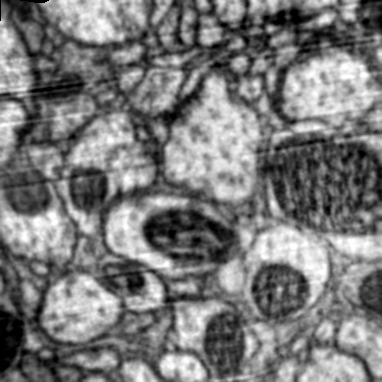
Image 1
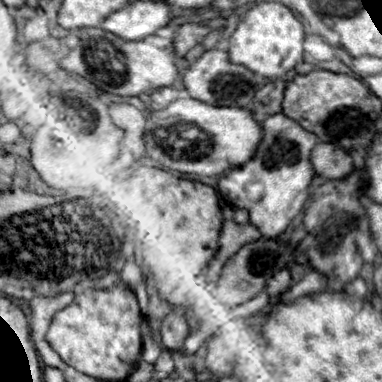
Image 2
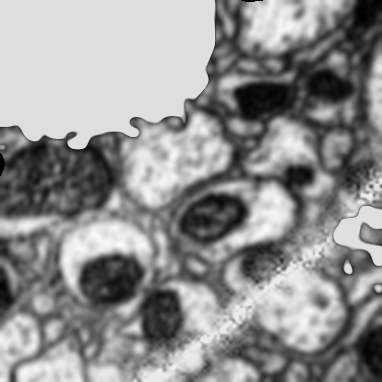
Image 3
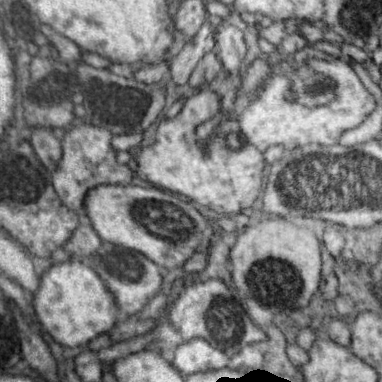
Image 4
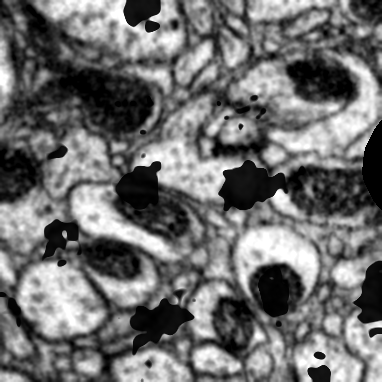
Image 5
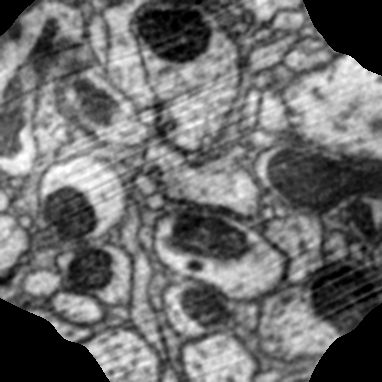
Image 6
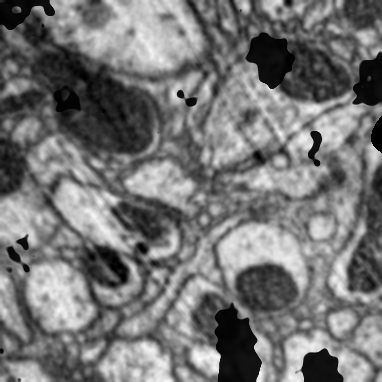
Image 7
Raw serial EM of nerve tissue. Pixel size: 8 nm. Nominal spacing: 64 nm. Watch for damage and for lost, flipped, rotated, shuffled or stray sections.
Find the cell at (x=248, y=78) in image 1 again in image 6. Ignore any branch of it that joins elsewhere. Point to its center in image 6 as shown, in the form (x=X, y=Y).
(x=270, y=53)

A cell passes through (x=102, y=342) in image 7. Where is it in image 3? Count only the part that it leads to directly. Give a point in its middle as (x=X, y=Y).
(x=297, y=373)

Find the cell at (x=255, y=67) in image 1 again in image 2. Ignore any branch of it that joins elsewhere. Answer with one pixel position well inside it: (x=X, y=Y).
(x=163, y=367)

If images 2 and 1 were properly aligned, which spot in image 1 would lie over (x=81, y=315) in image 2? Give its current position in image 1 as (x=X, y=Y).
(x=338, y=109)

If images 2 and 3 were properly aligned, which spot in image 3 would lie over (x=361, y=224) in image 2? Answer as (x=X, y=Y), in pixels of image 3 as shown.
(x=350, y=82)

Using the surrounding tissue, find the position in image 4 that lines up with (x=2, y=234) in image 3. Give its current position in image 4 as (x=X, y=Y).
(x=376, y=234)

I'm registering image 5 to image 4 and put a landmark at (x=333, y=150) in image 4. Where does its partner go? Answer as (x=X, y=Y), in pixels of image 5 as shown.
(x=339, y=159)

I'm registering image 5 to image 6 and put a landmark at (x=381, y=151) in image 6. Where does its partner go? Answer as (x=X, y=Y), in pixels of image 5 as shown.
(x=83, y=30)

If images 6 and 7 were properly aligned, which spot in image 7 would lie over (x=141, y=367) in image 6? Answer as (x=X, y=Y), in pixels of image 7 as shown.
(x=122, y=364)

